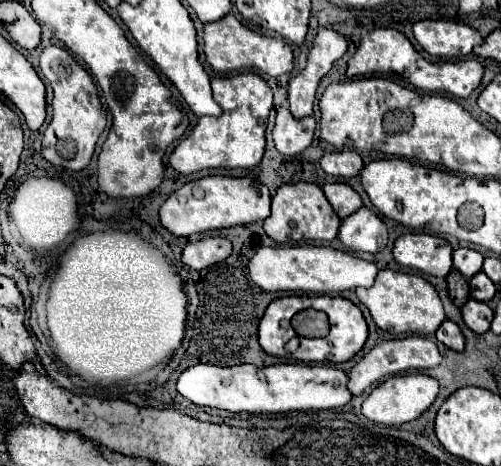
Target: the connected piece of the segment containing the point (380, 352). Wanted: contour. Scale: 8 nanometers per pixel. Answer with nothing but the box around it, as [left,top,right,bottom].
[349,337,441,395]

